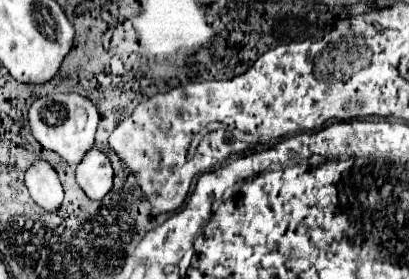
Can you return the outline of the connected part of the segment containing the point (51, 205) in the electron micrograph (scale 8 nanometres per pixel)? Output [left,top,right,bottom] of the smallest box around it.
[26,159,64,211]

